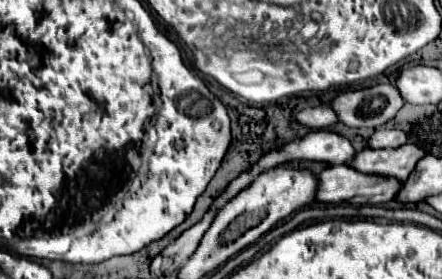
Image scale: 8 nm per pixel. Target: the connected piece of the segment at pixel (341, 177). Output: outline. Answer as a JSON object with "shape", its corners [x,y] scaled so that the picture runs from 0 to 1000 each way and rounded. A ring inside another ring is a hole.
{"shape":[[[747,591],[715,627],[715,720],[787,728],[787,735],[860,735],[878,728],[905,685],[900,649],[805,620],[783,591]]]}

